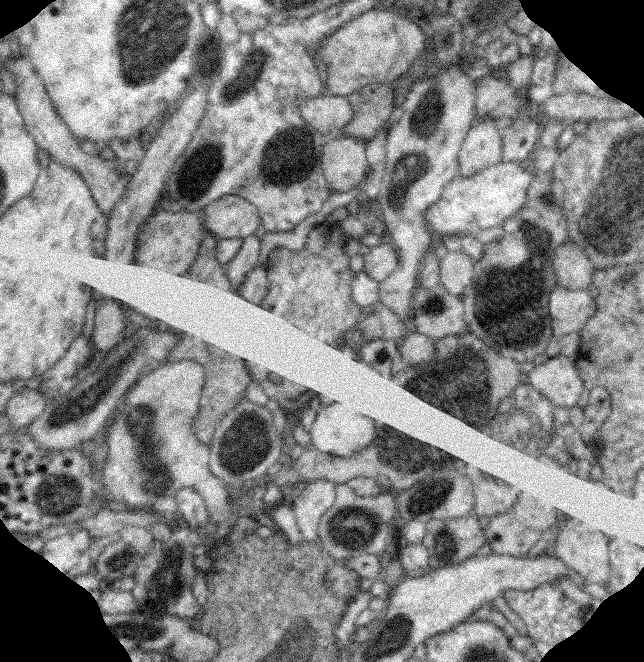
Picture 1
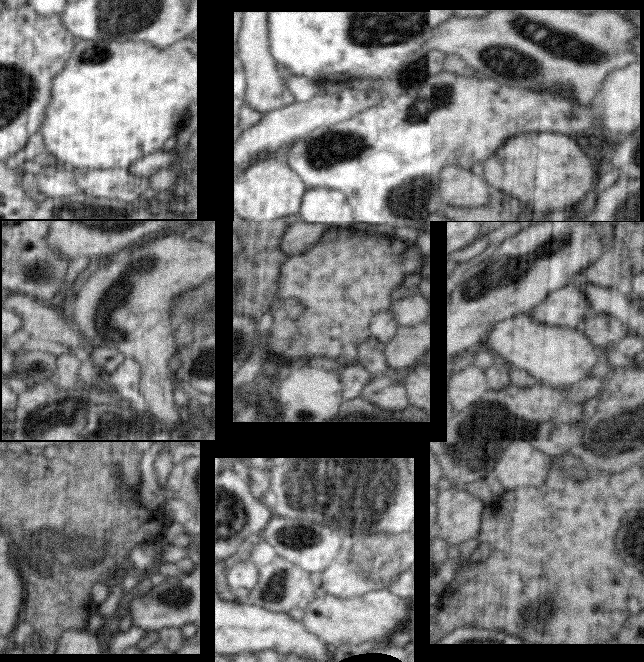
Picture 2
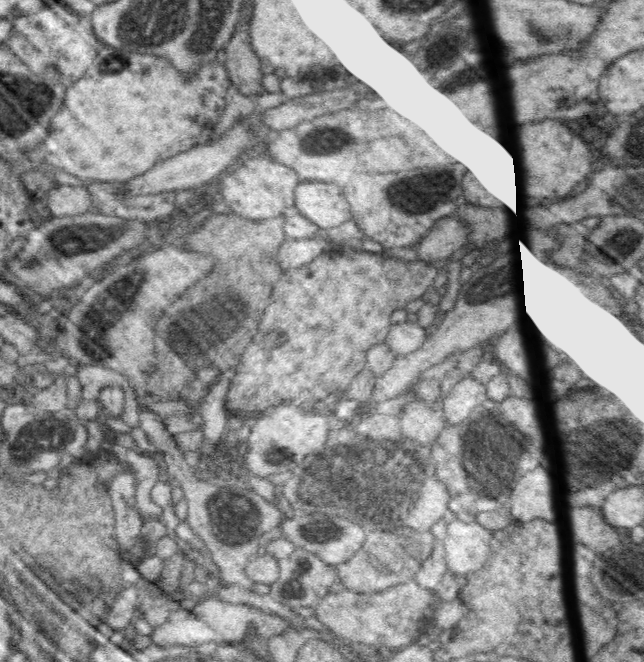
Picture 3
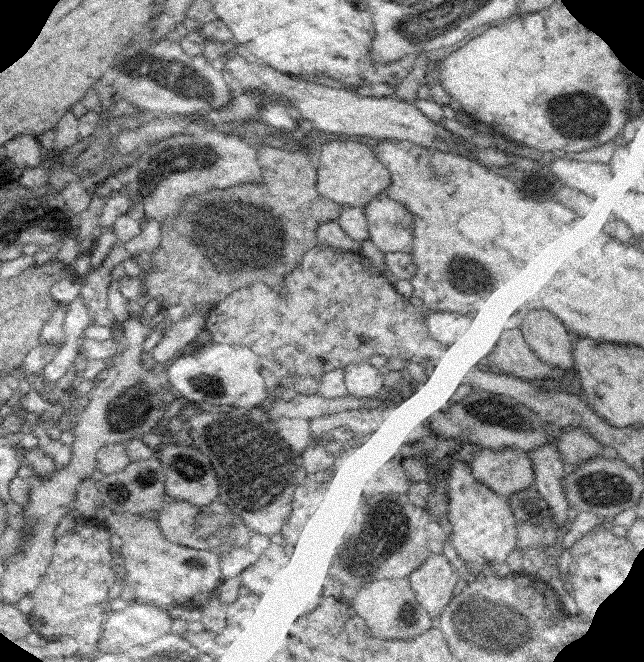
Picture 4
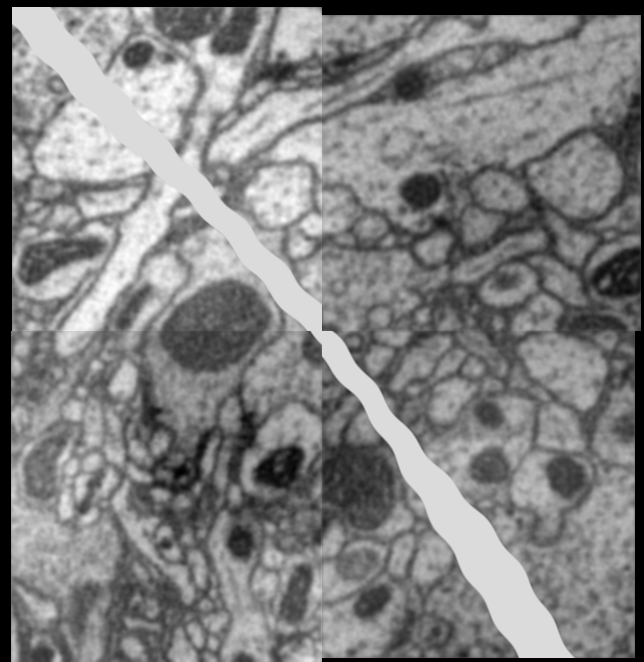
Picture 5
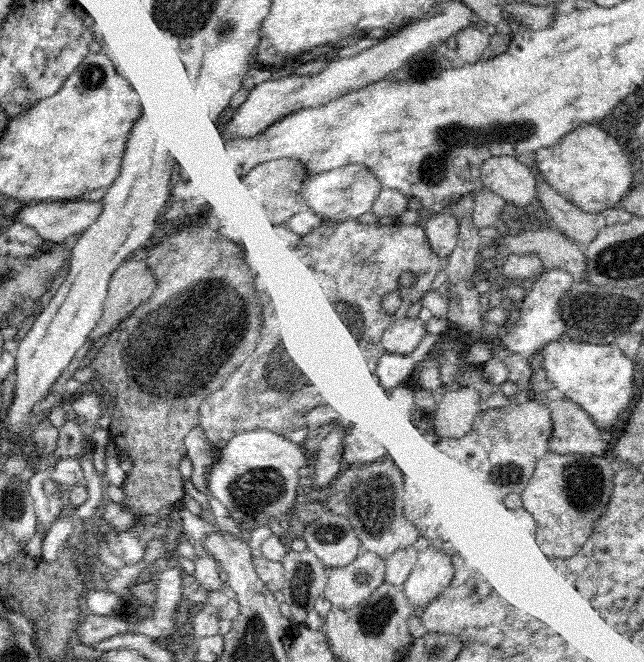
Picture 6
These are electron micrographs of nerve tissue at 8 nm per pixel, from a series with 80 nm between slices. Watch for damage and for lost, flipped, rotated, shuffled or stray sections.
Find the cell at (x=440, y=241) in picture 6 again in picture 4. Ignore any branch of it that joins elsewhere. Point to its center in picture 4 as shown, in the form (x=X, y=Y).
(x=459, y=328)

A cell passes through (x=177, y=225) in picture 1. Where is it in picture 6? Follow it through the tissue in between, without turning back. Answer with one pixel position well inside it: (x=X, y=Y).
(x=271, y=191)

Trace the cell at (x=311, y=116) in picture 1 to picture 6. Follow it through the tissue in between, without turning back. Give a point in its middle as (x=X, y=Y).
(x=516, y=183)

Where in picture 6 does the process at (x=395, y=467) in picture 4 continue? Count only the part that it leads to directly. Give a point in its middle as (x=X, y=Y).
(x=458, y=409)

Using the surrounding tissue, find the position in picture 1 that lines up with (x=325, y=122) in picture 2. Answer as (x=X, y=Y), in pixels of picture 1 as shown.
(x=173, y=157)

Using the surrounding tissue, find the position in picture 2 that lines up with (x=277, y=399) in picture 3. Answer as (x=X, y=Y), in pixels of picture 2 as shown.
(x=303, y=363)

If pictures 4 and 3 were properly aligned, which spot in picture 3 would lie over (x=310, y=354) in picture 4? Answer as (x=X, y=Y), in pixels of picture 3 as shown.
(x=343, y=362)

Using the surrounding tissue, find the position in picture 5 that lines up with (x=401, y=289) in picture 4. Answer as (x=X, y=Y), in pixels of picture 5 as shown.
(x=377, y=247)

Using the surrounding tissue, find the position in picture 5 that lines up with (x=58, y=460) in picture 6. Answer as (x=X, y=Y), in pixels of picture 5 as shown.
(x=86, y=446)

